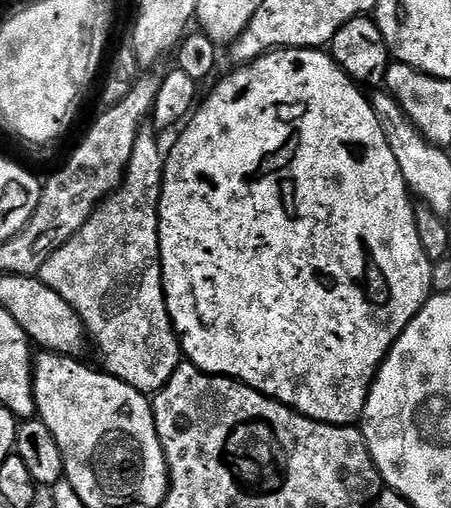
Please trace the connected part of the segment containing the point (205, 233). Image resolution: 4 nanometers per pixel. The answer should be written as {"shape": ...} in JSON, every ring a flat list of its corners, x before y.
{"shape":[[277,48,269,50,268,53,263,54,260,58,255,58,252,62,245,62,232,69,236,70,230,71,205,98,203,95,202,101,193,109,187,119,186,125,183,127,185,130,181,132,180,139,173,144,172,151,167,151,164,160,164,179,160,185,160,271,164,277,164,295,170,312,172,327,180,337,180,349,183,357,202,372,220,374,224,378,234,378,237,382,245,382,250,388,262,392,268,398,278,399,282,404,289,406,291,410,296,410,307,418,335,426,351,426,359,423,364,417,368,393,372,387,372,381,376,378,376,373,380,371,384,357,388,355,400,333,408,327,410,320,424,307,424,303,432,294,430,272,433,262,426,256,426,252,422,252,422,240,418,240,416,206,410,197,406,180,402,176,402,168,398,168,398,160,394,160,394,152,390,152,390,144,386,144,386,132,382,132,382,124,374,112,371,101,366,97,365,91,352,81,351,76,342,72,340,65,332,59,331,53,320,48,310,50]]}

